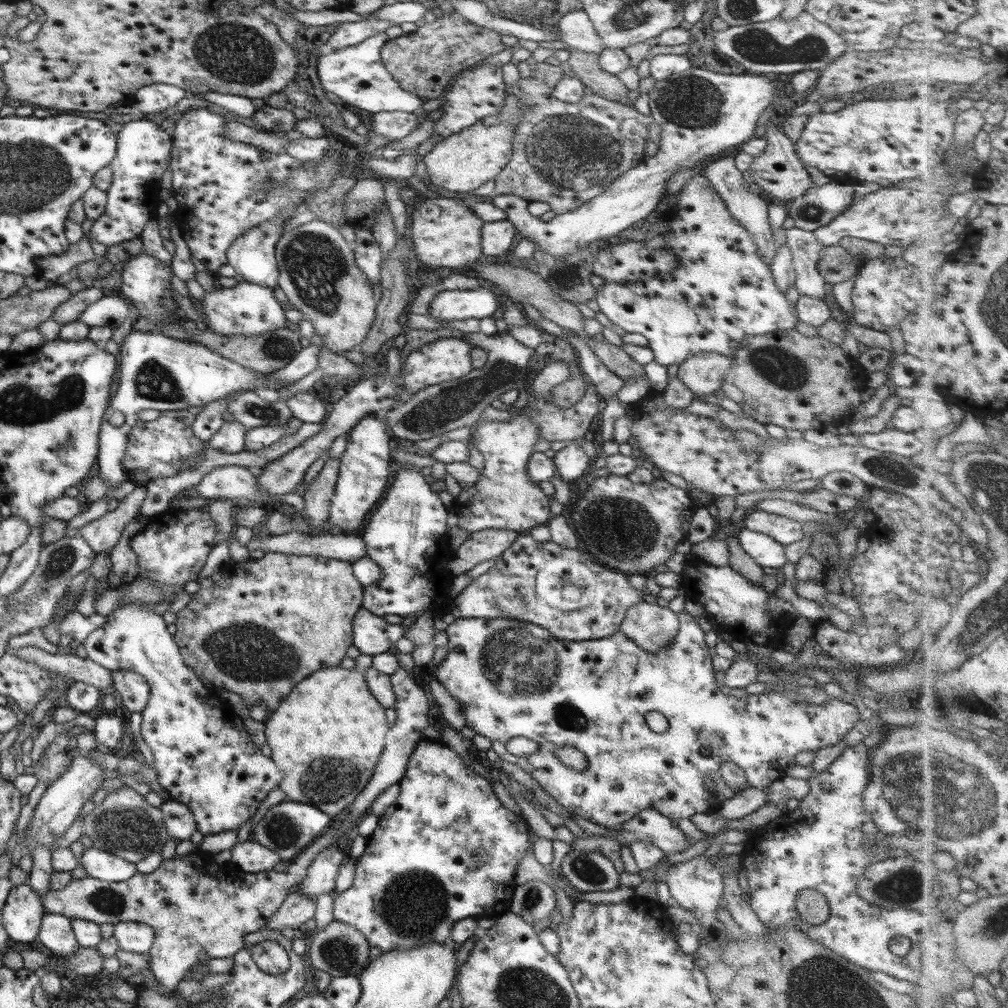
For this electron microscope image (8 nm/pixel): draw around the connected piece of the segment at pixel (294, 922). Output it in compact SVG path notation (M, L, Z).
M298 892L289 893L283 899L281 906L265 925L266 930L279 931L283 927L296 929L315 914L316 900L305 898Z

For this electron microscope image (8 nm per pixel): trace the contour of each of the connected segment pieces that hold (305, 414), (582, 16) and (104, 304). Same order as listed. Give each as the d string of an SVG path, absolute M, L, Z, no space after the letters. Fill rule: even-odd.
M295 392L291 398L285 400L292 417L302 423L321 423L327 415L328 407L324 401L313 392Z
M583 10L561 16L556 28L561 41L575 50L598 55L604 49L603 43L599 42L599 37Z
M103 295L89 304L76 319L87 327L103 326L117 328L125 318L134 319L136 312L132 304L118 295Z

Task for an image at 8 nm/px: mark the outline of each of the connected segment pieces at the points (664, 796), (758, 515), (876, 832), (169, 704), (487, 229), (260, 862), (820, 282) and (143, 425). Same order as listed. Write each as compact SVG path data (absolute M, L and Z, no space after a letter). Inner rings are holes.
M680 611L677 614L678 618L678 630L677 634L673 636L671 640L672 644L660 652L647 653L642 652L632 641L629 640L621 630L615 631L611 636L603 638L603 640L580 640L580 641L560 641L555 640L553 635L549 634L549 631L545 628L541 628L533 623L527 621L510 619L510 618L488 618L488 619L476 619L476 618L462 618L455 619L453 622L447 625L445 634L447 634L447 650L448 654L444 660L436 667L431 669L434 673L432 677L438 684L443 686L443 689L455 699L463 719L465 720L465 727L471 729L475 734L479 736L485 736L489 738L491 742L490 748L494 750L498 758L505 762L510 762L522 768L525 772L529 773L531 778L535 780L543 788L543 791L547 796L551 796L559 806L565 808L568 813L581 816L593 824L599 824L605 828L613 829L617 828L619 824L627 822L630 818L633 818L637 813L643 809L655 809L659 811L659 814L663 817L667 817L669 820L679 820L680 818L689 818L693 814L705 814L710 813L718 808L723 801L732 798L738 790L732 788L725 783L721 773L719 773L719 766L723 762L733 762L737 764L739 768L744 772L746 784L749 788L766 788L771 785L773 781L777 781L779 778L785 776L785 770L788 767L795 765L794 756L797 752L803 752L803 750L816 751L821 748L833 746L833 744L840 741L845 736L845 733L851 728L855 728L856 722L860 718L854 705L839 701L835 698L828 697L828 700L821 704L813 703L800 703L797 701L789 700L786 696L782 696L776 692L764 692L761 694L748 695L744 700L734 698L733 696L724 696L720 692L720 688L716 686L714 679L714 670L711 665L711 657L709 656L708 647L703 642L703 630L697 625L696 619L689 616L687 612ZM559 708L569 708L563 716L565 720L561 720L563 716ZM655 711L662 714L667 720L669 727L663 733L655 733L649 730L647 724L645 724L644 716L647 712ZM579 718L583 718L585 722L585 728L577 729L575 721L579 721ZM515 736L521 736L523 738L529 738L537 744L537 750L531 753L531 755L515 757L505 749L505 742ZM561 746L573 746L575 750L579 750L583 756L585 756L585 762L587 767L583 771L575 771L569 767L566 767L555 757L555 750L561 748ZM709 778L713 780L715 786L708 788L703 784L703 780Z
M762 510L751 512L744 520L745 529L769 536L784 547L802 539L802 523Z
M858 743L843 749L841 755L827 765L825 770L815 773L806 780L809 792L799 801L799 805L790 813L784 813L769 820L768 823L756 828L752 835L744 841L744 848L736 859L737 867L745 871L745 880L750 886L748 904L755 916L769 930L780 930L781 927L797 927L810 940L817 942L833 953L865 968L871 972L883 972L897 980L915 982L919 976L919 936L927 928L933 928L940 922L940 912L905 910L895 908L887 910L867 904L855 892L855 883L863 873L863 867L873 861L892 858L887 849L889 840L885 832L877 828L870 814L862 805L862 793L869 780L869 757L871 748ZM863 842L869 842L871 847L861 847ZM813 888L825 896L829 908L829 917L823 923L812 925L799 919L795 911L795 898L798 890Z
M125 602L105 616L105 626L103 626L103 628L97 628L87 635L83 642L83 648L87 652L86 658L95 662L95 664L99 664L102 668L110 672L127 670L141 676L147 682L149 686L149 699L147 700L147 704L145 704L145 708L143 708L143 711L140 713L142 717L140 732L145 746L147 746L148 750L151 750L153 766L155 772L157 772L156 780L159 782L159 785L167 791L170 800L185 804L185 806L189 808L191 814L193 814L193 818L195 818L197 832L204 835L227 835L227 830L236 830L241 824L247 822L247 819L259 808L259 804L261 804L265 796L267 796L270 791L277 788L281 781L281 773L279 773L279 769L277 769L277 765L273 763L271 757L261 754L259 748L249 739L249 735L247 735L240 718L232 715L227 705L218 703L214 691L205 688L199 681L199 678L184 664L178 652L178 647L175 645L174 637L167 632L165 626L165 621L161 618L161 615L155 614L154 611L147 606L135 604L134 602Z
M505 220L485 222L480 229L483 259L505 259L517 241L515 228Z
M255 841L235 842L230 848L230 865L243 872L256 873L268 871L280 862L277 853L257 844Z
M799 228L785 230L784 246L790 251L792 266L795 271L794 286L800 296L809 296L824 300L823 286L825 281L817 272L819 252L823 246L817 243L811 231Z
M187 409L174 412L159 413L159 416L152 421L138 421L130 430L125 444L125 453L122 457L123 471L127 472L127 480L132 480L133 471L143 471L149 479L173 476L183 471L183 462L189 456L198 454L204 450L205 444L195 438L191 432L191 425L195 415Z

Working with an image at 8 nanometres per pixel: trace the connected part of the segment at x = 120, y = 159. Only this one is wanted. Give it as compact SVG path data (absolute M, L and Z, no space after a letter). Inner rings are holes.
M145 118L123 123L116 136L116 153L108 165L112 170L112 182L106 191L106 206L85 237L105 247L137 239L149 220L157 218L156 207L161 203L159 185L170 164L172 147L172 135Z

